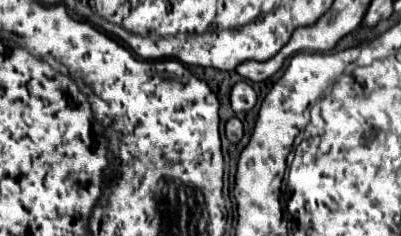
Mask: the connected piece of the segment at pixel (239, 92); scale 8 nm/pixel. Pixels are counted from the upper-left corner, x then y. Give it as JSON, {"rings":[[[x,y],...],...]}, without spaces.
{"rings":[[[237,82],[231,90],[231,106],[235,112],[247,112],[255,106],[257,94],[247,82]]]}

